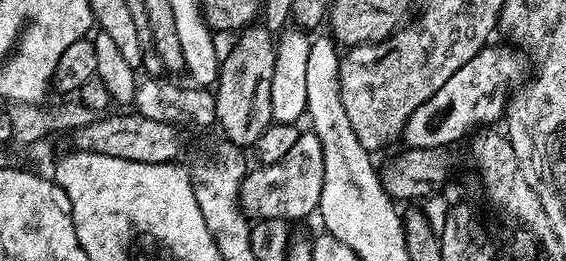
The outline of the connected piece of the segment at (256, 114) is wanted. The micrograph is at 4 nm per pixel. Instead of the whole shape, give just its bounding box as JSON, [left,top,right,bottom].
[215,26,275,146]

